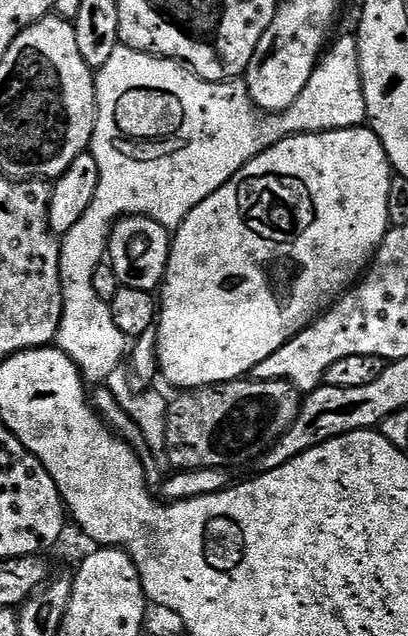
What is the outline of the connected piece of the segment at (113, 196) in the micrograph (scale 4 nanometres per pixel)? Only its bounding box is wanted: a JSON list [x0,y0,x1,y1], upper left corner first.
[55,32,367,384]

